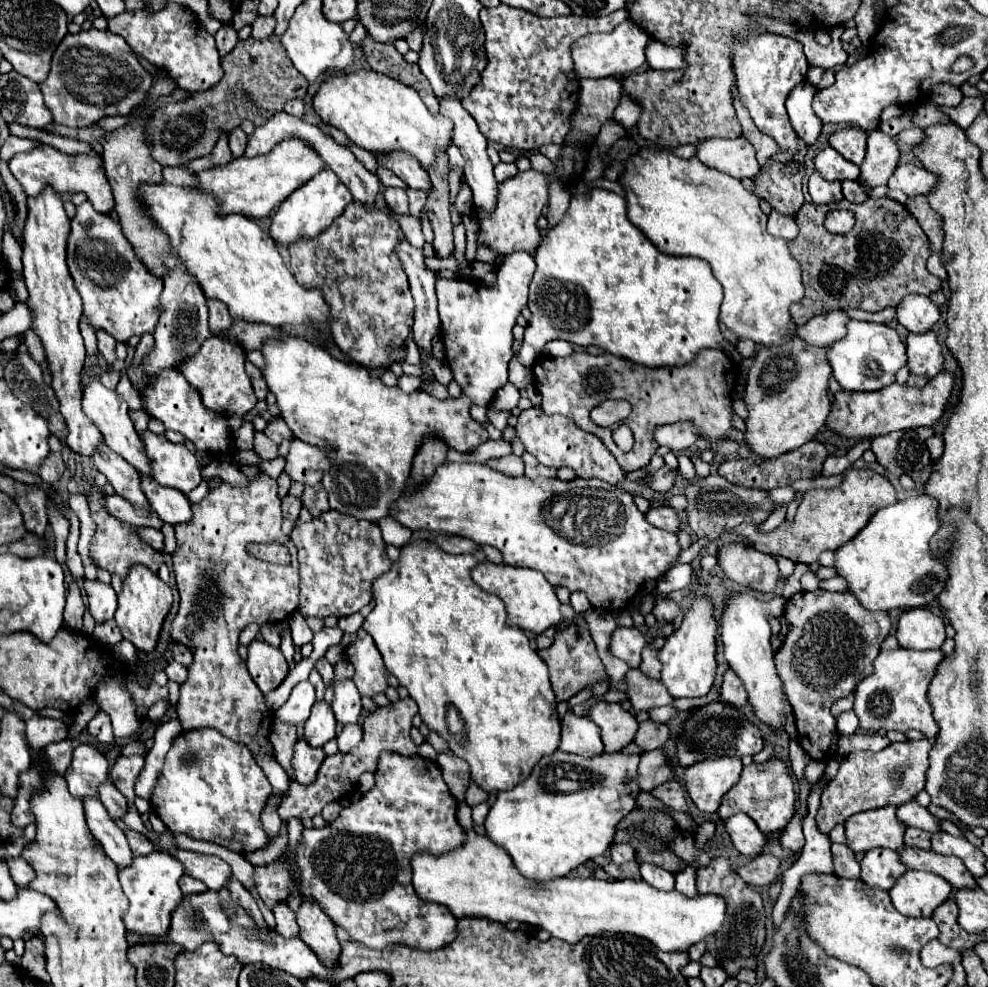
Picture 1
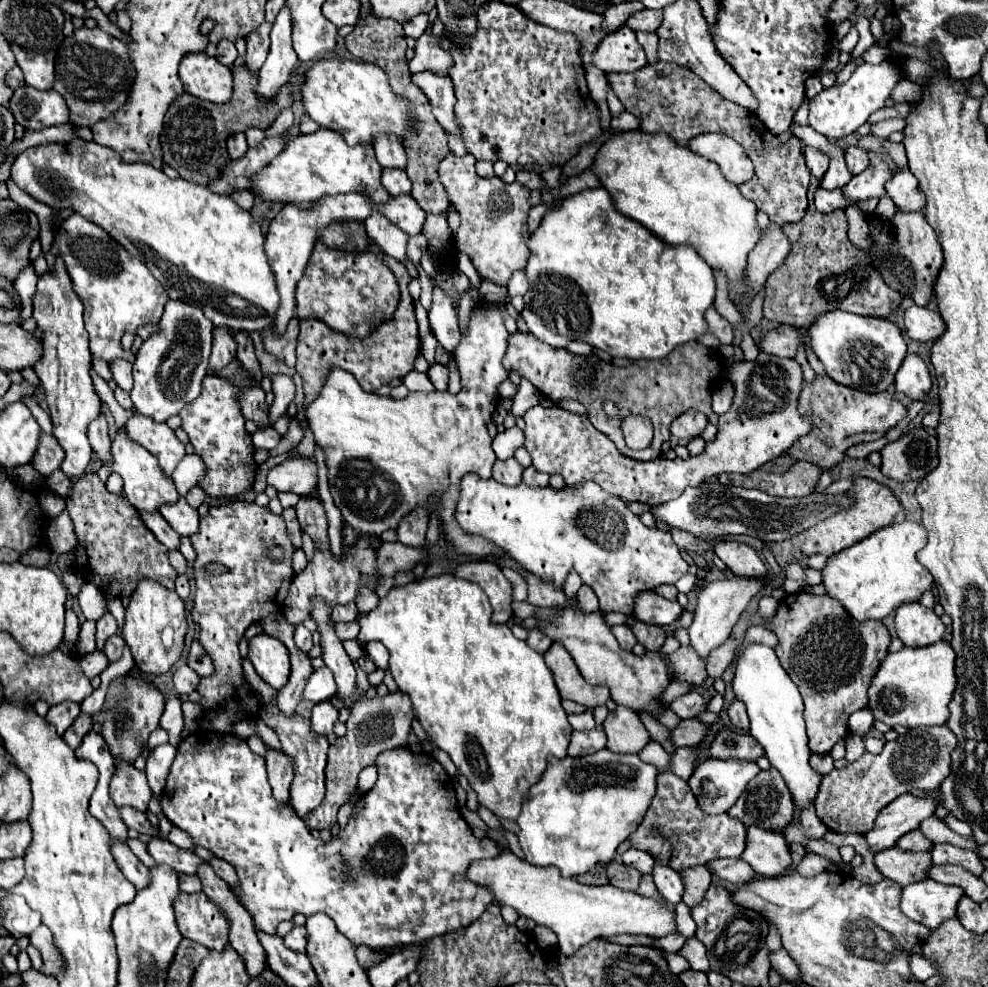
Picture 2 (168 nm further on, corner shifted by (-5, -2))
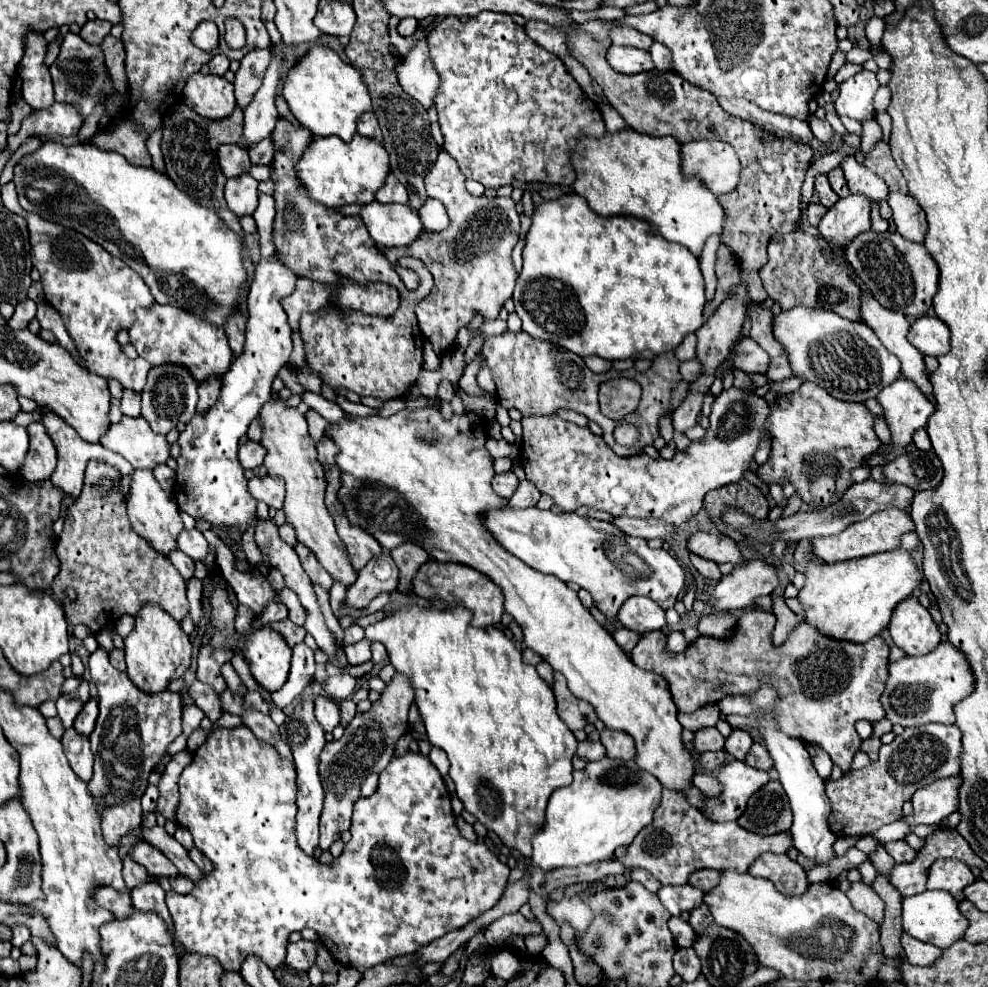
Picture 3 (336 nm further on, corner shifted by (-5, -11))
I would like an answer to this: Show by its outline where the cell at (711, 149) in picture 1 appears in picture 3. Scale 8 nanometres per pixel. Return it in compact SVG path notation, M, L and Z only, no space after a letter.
M691 141L681 145L683 173L697 173L715 193L731 193L739 185L741 163L731 145L723 141Z

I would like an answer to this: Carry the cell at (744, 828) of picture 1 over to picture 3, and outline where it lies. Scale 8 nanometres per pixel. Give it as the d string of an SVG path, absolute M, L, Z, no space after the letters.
M761 853L749 867L749 873L773 881L777 891L785 895L799 895L809 887L803 867L787 855Z

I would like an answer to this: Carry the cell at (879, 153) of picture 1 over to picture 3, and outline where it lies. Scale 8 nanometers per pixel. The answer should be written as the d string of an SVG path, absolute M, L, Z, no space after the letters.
M853 193L845 199L839 199L821 219L819 233L829 243L847 245L851 239L855 239L859 233L871 231L871 219L869 219L869 205L867 197L863 193Z

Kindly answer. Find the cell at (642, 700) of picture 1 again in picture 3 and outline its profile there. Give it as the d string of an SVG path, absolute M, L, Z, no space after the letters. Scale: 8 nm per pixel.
M705 705L693 713L679 713L679 723L689 731L697 731L703 727L713 727L719 721L719 717L721 713L717 705Z

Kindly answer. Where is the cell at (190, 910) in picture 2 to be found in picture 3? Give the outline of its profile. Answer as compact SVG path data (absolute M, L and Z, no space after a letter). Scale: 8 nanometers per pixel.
M245 725L235 727L235 729L221 729L221 731L215 731L207 737L207 741L193 753L193 761L183 769L183 773L179 777L179 795L181 795L181 799L179 799L179 805L177 805L175 821L177 821L177 825L185 827L193 835L195 847L207 859L213 861L215 871L211 875L205 875L205 879L199 881L189 895L179 895L175 891L167 893L167 907L169 907L169 913L171 913L173 923L175 923L175 939L189 953L217 957L225 971L239 971L243 959L249 953L255 953L271 969L277 969L285 961L285 947L287 947L289 935L293 931L303 931L305 927L317 931L323 945L331 951L331 955L339 963L343 963L345 967L355 967L359 971L365 971L365 969L369 969L373 965L379 965L379 963L385 963L385 961L389 961L397 955L411 955L419 947L429 945L431 941L443 937L449 931L463 929L475 917L479 917L487 909L493 909L497 905L497 901L501 899L505 887L507 887L509 867L505 863L501 863L497 859L497 855L493 851L489 851L489 847L485 843L467 841L459 833L459 829L455 825L451 801L449 801L449 791L447 791L437 767L427 757L423 757L421 753L411 753L409 751L403 757L393 757L391 763L387 765L387 769L383 769L383 773L379 773L377 791L371 797L365 797L365 799L361 797L355 803L353 819L351 819L351 841L345 843L343 853L337 859L333 859L329 865L317 861L313 855L303 853L297 845L297 837L295 837L295 813L297 813L297 805L295 805L295 765L291 761L283 761L271 745L265 745L265 743L257 741L255 735L251 733L251 729L247 729Z

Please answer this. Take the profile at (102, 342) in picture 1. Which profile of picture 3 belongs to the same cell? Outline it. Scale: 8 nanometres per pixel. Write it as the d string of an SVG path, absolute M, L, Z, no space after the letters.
M123 389L121 411L123 411L123 415L139 417L141 415L141 395L135 393L135 391L131 391L131 389Z

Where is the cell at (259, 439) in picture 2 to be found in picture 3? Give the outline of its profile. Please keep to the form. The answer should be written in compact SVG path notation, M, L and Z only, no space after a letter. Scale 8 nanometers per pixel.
M247 441L245 445L241 445L239 461L241 461L243 469L255 469L255 467L263 465L263 459L265 459L265 449L261 443Z

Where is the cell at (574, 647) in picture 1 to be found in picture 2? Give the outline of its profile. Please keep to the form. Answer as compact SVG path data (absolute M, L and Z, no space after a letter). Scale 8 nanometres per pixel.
M551 644L551 648L545 652L545 662L553 672L561 698L573 700L587 710L595 710L609 700L607 688L591 688L591 684L585 684L585 680L581 680L575 662L561 644Z

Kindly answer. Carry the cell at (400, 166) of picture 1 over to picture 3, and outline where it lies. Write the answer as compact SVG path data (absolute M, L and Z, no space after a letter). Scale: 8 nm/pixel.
M369 113L369 115L365 115L363 119L359 119L357 127L359 127L359 135L369 137L369 139L375 139L377 143L385 145L385 143L383 143L381 129L379 129L379 123L377 123L377 117L375 117L375 115L371 115L371 113Z

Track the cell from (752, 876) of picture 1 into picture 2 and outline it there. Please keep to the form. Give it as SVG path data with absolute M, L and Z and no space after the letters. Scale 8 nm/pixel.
M717 858L705 864L715 876L719 876L725 882L731 884L743 884L755 878L753 868L745 860L735 860L735 858Z

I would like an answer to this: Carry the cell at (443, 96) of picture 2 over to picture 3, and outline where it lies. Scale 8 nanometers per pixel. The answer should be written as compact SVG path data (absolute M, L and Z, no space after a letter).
M419 41L409 55L397 67L399 85L407 95L419 101L425 109L435 105L435 95L439 91L439 75L427 55L427 43Z

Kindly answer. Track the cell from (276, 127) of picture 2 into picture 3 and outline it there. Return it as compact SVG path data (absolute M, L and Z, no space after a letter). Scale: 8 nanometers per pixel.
M273 135L265 137L263 141L259 141L257 145L253 145L249 149L249 157L251 163L261 163L261 165L271 165L273 163L273 155L275 155L275 145L273 145Z

